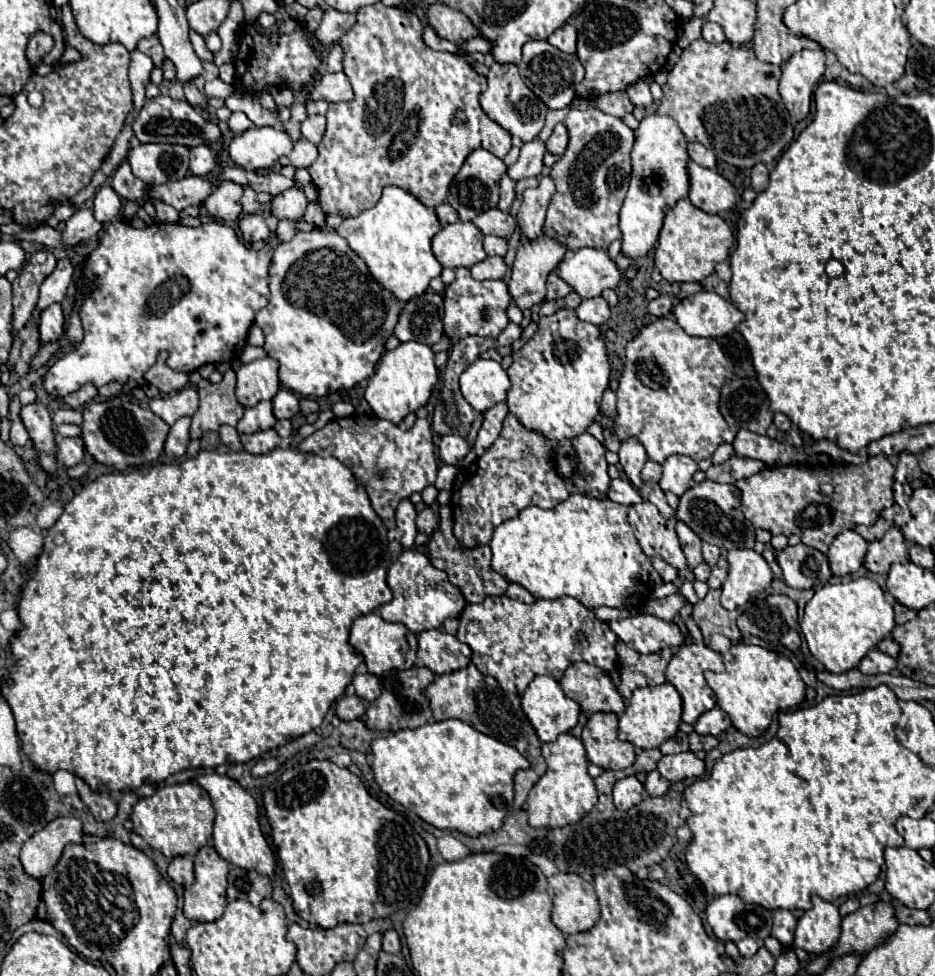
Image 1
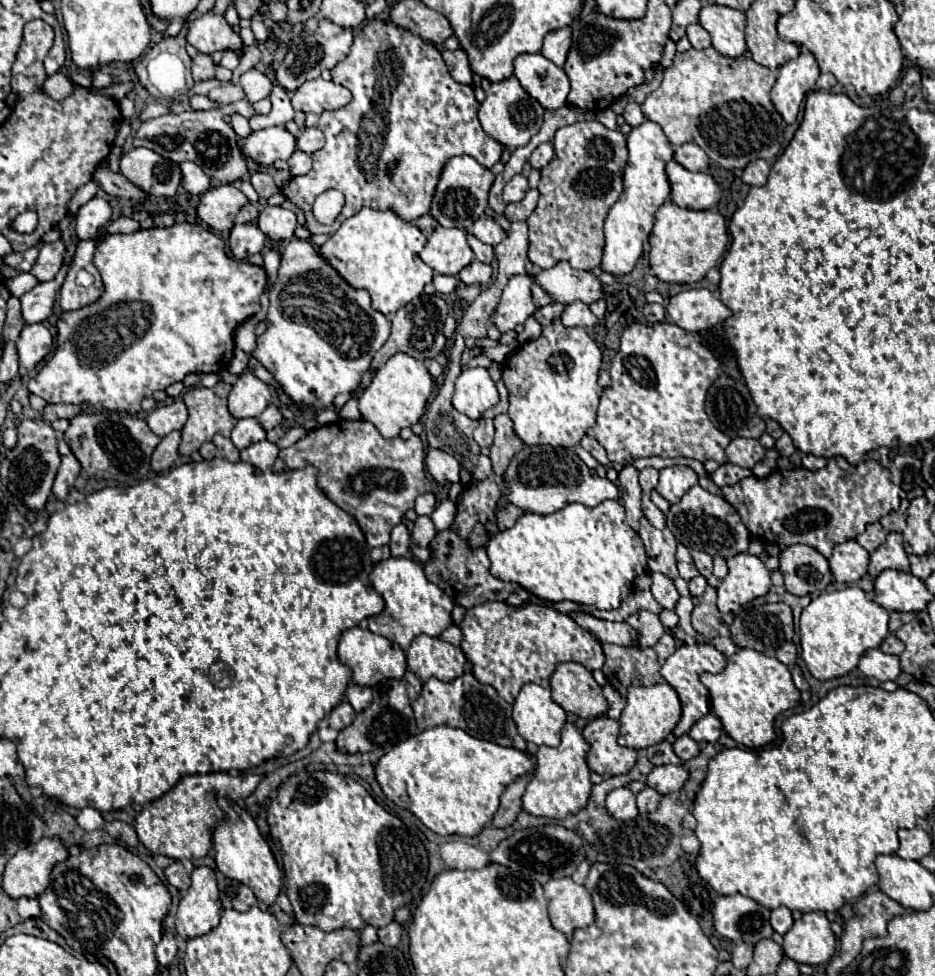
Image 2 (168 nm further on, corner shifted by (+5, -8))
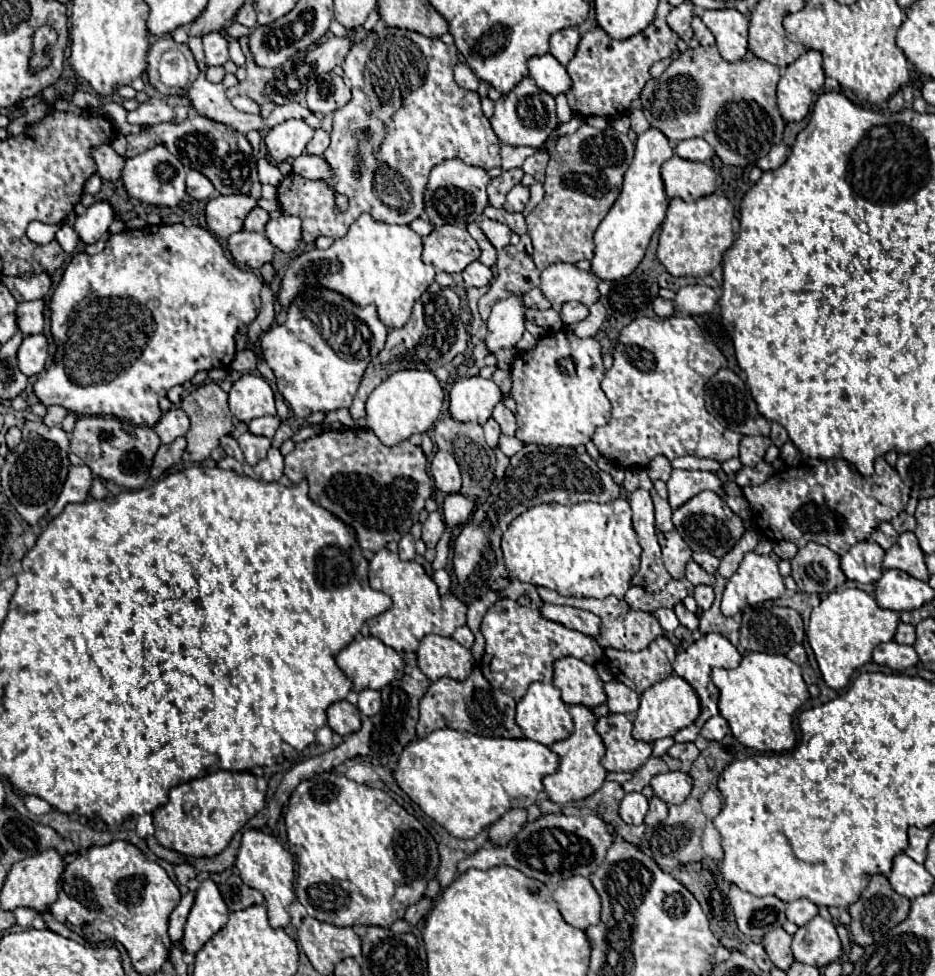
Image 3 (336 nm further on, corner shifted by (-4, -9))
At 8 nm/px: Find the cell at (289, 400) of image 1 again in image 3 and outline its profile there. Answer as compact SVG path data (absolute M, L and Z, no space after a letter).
M267 415L267 417L253 419L249 423L249 431L255 435L265 435L271 439L275 435L275 431L279 429L279 425L281 425L281 419L277 415Z

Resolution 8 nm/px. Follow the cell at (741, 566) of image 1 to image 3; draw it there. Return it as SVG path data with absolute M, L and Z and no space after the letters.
M747 553L735 575L726 583L721 611L723 615L735 615L747 605L777 599L783 593L785 585L777 561L757 553Z

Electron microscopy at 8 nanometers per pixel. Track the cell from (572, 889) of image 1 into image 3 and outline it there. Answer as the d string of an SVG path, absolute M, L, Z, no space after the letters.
M575 875L561 881L553 891L553 899L569 925L585 931L587 927L599 923L601 899L587 877Z

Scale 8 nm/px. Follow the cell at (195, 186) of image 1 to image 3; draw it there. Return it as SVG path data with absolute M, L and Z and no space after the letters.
M101 145L93 149L93 159L97 163L97 175L105 181L121 181L121 171L125 159L113 151L111 145Z

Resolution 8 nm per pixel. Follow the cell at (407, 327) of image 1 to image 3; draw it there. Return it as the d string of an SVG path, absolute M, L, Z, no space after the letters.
M443 287L439 293L423 293L413 307L413 313L409 317L409 321L399 327L399 329L389 329L389 337L385 343L385 349L377 355L377 361L369 363L365 377L359 385L357 395L353 397L353 403L349 407L351 417L359 419L365 417L365 401L371 395L371 391L385 381L391 373L399 371L399 369L439 369L447 363L453 361L455 355L463 353L467 349L467 341L469 335L459 319L459 297L453 289Z

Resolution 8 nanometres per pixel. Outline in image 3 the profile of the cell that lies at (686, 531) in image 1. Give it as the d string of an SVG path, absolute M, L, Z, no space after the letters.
M693 561L687 563L685 577L687 577L693 585L701 585L701 583L705 583L705 585L713 585L713 583L715 583L713 575L709 575L707 571L703 571L703 569L701 569L697 563L693 563Z

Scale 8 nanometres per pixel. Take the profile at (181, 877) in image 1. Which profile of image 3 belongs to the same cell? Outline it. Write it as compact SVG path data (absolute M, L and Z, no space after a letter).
M181 863L181 865L175 865L175 877L181 885L187 885L193 877L195 877L195 869L187 863Z

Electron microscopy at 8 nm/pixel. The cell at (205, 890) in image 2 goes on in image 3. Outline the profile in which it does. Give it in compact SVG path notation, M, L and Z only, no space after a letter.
M211 879L201 881L185 923L185 935L181 941L185 951L195 955L205 945L205 941L209 941L219 929L225 927L227 915L229 911L217 885Z

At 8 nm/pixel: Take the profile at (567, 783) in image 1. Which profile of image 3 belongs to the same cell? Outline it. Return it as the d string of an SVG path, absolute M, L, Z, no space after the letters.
M571 705L569 713L573 715L575 729L567 739L551 745L551 751L555 751L559 755L559 767L553 775L547 775L543 779L547 797L557 805L581 801L581 799L593 795L595 791L601 789L605 775L607 775L607 771L601 767L601 755L605 753L605 747L603 747L601 737L595 731L595 717L593 717L591 709L587 709L583 705Z

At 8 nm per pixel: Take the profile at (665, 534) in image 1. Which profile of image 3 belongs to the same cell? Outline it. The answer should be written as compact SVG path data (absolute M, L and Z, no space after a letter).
M657 531L657 539L663 549L665 569L673 579L681 579L685 575L687 561L691 561L689 545L681 539L681 535L677 535L677 531L669 531L669 533Z

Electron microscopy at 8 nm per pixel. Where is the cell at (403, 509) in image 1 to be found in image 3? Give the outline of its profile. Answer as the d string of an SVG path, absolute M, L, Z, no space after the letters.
M405 533L399 541L399 557L403 561L411 561L415 557L415 545L413 545L413 537L411 533Z

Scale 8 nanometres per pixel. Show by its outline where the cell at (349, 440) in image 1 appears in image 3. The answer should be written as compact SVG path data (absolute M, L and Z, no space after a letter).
M325 429L317 437L297 443L295 449L285 457L285 475L293 483L299 483L301 475L305 475L309 481L309 497L351 525L357 533L359 547L369 551L379 551L389 541L399 541L405 533L409 533L411 525L425 507L425 499L431 497L431 477L427 475L427 457L423 449L409 441L387 447L371 429Z

